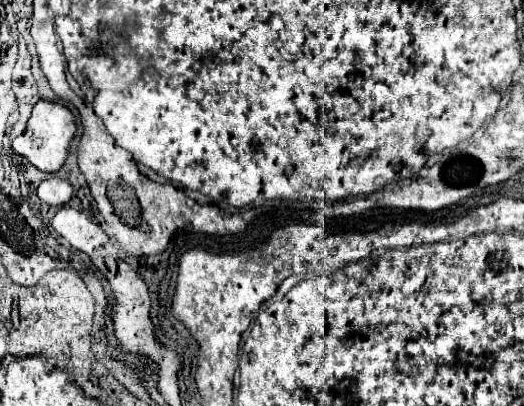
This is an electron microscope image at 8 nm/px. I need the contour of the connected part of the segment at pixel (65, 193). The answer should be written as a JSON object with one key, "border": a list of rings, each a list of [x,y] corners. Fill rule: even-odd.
{"border":[[[49,177],[45,179],[39,189],[37,189],[37,195],[43,203],[47,205],[53,205],[53,207],[63,207],[65,203],[69,203],[71,195],[73,195],[73,189],[69,185],[67,179],[59,179],[59,177]]]}

